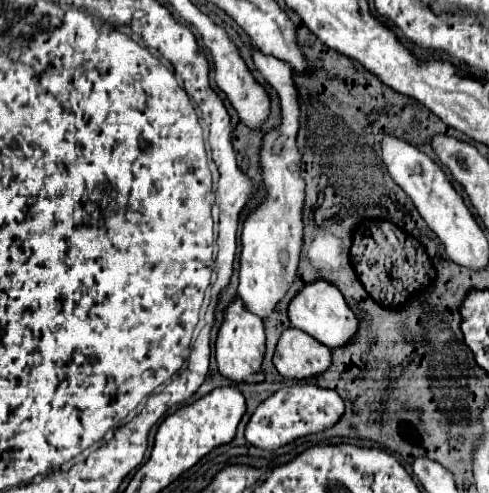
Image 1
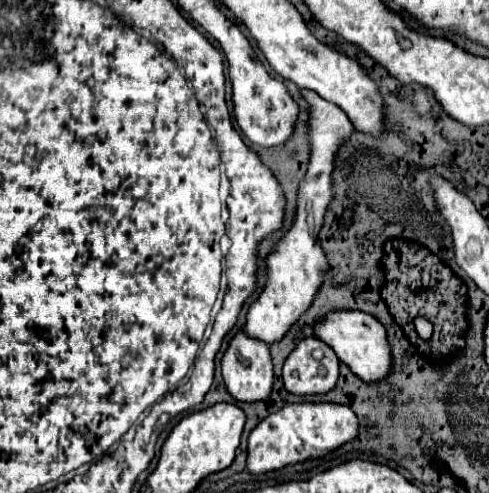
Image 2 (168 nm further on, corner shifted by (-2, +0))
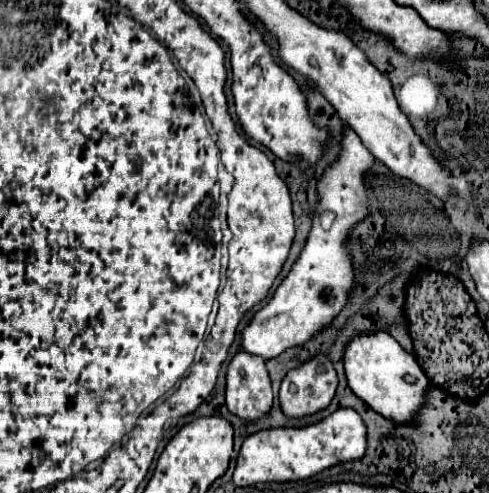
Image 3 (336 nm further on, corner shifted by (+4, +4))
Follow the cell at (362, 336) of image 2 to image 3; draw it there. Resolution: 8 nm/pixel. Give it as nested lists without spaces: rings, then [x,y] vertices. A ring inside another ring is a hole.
[[[359,334],[353,338],[345,352],[345,372],[351,390],[369,404],[371,410],[381,414],[395,424],[415,424],[415,416],[419,414],[421,402],[425,402],[425,394],[431,386],[423,368],[417,364],[415,356],[405,352],[389,334]],[[407,378],[417,378],[417,384],[409,384]]]

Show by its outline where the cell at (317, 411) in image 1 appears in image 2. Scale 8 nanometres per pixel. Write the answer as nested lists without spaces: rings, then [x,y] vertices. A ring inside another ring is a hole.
[[[293,402],[263,418],[249,434],[247,468],[253,474],[269,472],[307,458],[323,458],[357,436],[359,420],[349,406],[333,402]]]

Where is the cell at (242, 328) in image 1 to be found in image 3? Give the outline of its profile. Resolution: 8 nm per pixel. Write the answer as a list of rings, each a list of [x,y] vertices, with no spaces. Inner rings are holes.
[[[243,348],[227,368],[227,410],[241,420],[255,422],[271,412],[273,392],[265,362],[249,356]]]

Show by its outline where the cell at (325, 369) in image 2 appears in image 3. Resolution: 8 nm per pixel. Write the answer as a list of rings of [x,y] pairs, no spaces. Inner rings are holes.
[[[317,356],[305,364],[301,364],[299,368],[291,370],[285,380],[281,382],[281,390],[279,390],[279,404],[281,404],[281,410],[285,416],[289,418],[303,418],[303,416],[311,416],[319,410],[325,410],[333,396],[335,396],[335,390],[337,390],[337,372],[331,364],[331,360],[327,356]]]

